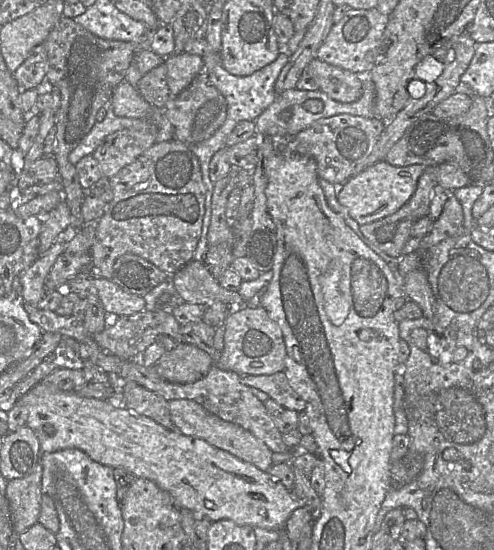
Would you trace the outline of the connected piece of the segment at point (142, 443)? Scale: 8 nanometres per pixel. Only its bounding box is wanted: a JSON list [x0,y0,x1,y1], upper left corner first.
[16,382,300,531]

